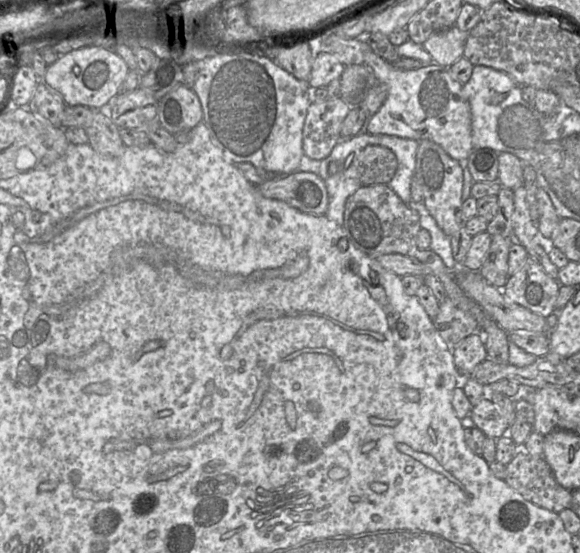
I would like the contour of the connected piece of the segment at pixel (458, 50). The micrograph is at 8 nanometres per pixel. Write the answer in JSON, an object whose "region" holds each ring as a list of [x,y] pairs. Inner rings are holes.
{"region":[[[454,25],[433,33],[422,45],[431,55],[434,63],[449,68],[464,57],[468,33]]]}

